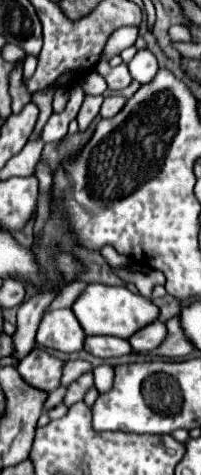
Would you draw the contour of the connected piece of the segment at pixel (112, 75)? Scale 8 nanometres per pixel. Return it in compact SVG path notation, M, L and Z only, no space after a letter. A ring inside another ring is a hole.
M99 61L97 73L99 73L107 83L111 83L111 89L113 89L113 91L125 89L125 87L131 83L131 75L129 75L125 63L121 63L119 67L109 67L109 65L105 65L105 61Z

